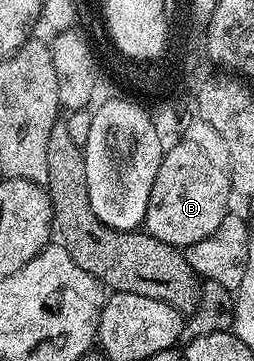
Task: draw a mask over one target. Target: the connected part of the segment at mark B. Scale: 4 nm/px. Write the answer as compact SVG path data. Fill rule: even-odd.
M181 140L165 151L159 172L152 183L144 223L145 233L175 248L188 248L216 232L220 220L231 213L232 191L228 176L212 164L204 149L185 145Z

